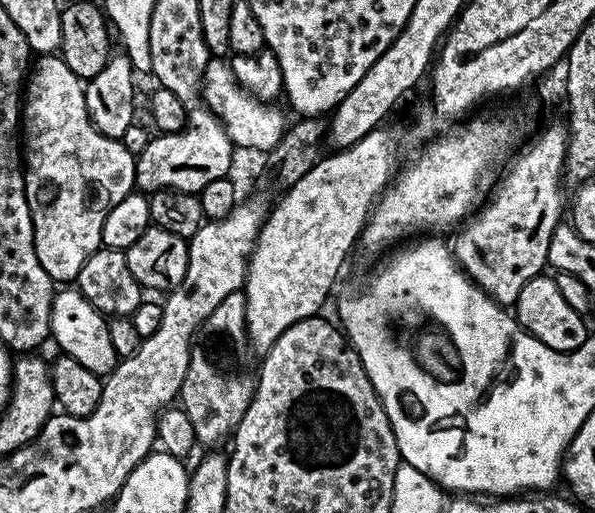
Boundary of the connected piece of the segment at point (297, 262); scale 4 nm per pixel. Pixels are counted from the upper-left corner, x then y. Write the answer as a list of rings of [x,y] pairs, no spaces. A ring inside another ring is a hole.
[[[389,126],[371,130],[359,142],[350,148],[333,150],[322,155],[299,182],[284,189],[281,201],[272,205],[265,217],[265,225],[253,245],[253,255],[249,258],[249,272],[245,275],[244,294],[247,302],[247,334],[249,346],[254,353],[263,354],[279,342],[279,334],[283,330],[291,330],[295,322],[303,322],[303,318],[311,318],[322,311],[325,299],[334,291],[338,283],[337,275],[349,256],[349,251],[360,241],[361,231],[369,220],[369,213],[374,204],[380,200],[385,189],[393,183],[401,160],[401,144]]]

